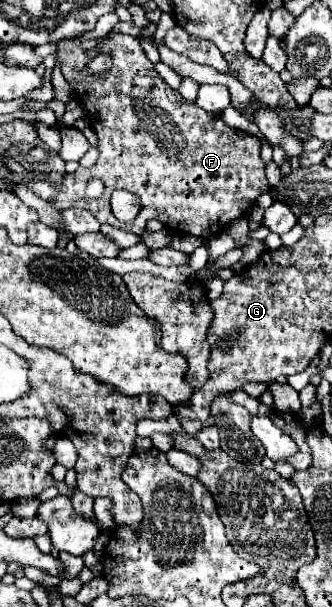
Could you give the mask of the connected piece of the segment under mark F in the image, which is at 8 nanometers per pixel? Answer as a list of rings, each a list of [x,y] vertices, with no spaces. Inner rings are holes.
[[[111,32],[103,38],[99,38],[95,50],[101,56],[109,56],[113,66],[103,74],[91,74],[87,70],[87,64],[91,62],[91,56],[83,48],[81,38],[65,40],[57,44],[55,60],[61,66],[61,72],[71,88],[77,90],[83,102],[83,108],[87,116],[93,116],[93,130],[99,136],[99,158],[95,166],[91,168],[79,168],[73,174],[65,174],[61,190],[57,192],[57,198],[49,202],[55,210],[65,208],[85,208],[89,210],[99,222],[107,222],[114,227],[123,229],[127,224],[120,222],[113,214],[109,198],[113,190],[127,190],[141,198],[141,210],[134,221],[130,222],[128,229],[138,234],[138,229],[145,229],[151,219],[160,220],[164,228],[174,234],[199,236],[199,238],[211,238],[225,230],[225,226],[241,216],[245,216],[253,204],[255,198],[269,190],[269,182],[265,178],[265,164],[261,160],[261,142],[257,136],[227,126],[219,114],[209,114],[207,110],[201,110],[195,102],[183,100],[183,96],[173,90],[153,68],[151,60],[145,56],[139,40],[129,34],[117,34]],[[91,178],[99,178],[105,184],[105,192],[99,198],[89,198],[85,194],[87,182]]]

